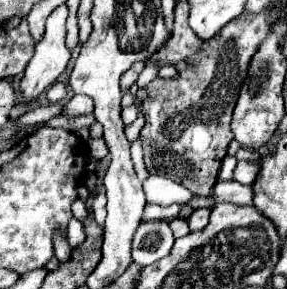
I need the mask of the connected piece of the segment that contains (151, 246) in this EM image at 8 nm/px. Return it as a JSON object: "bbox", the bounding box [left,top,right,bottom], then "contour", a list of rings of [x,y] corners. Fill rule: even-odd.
{"bbox":[133,222,173,266],"contour":[[[141,222],[133,238],[133,262],[149,266],[171,252],[173,234],[169,222]]]}

